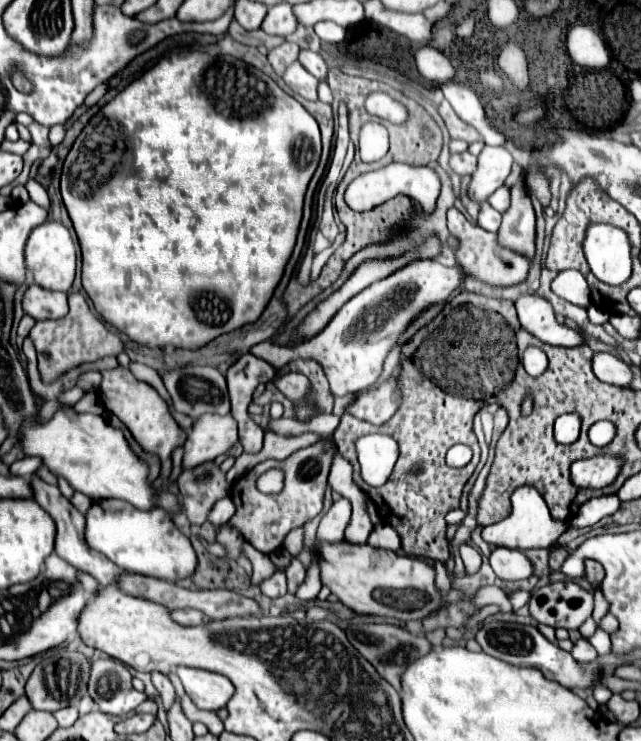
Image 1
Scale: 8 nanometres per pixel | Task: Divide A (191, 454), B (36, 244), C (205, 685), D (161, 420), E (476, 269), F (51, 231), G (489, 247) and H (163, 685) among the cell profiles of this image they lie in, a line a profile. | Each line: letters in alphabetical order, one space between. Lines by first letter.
A
B F
C
D
E G
H

